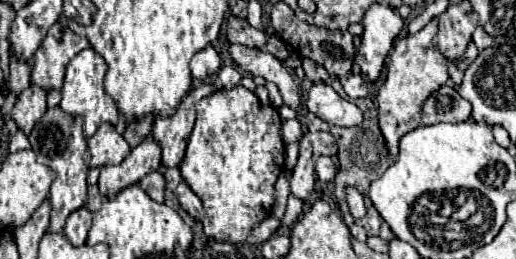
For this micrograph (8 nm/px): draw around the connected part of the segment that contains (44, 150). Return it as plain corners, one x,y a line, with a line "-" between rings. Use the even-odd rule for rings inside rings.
59,105
57,107
51,107
45,111
45,115
35,123
33,131
29,133
29,143
37,155
37,161
43,163
43,165
49,165
55,173
57,173
57,179
53,181
51,185
51,225
49,225
49,231
63,231
65,227
65,219
69,217
69,213
73,213
75,209
83,207
85,201
87,201
87,173
89,173
89,167
85,165
85,151
87,151
87,139
83,135
83,119
81,117
73,117
69,113
65,113

